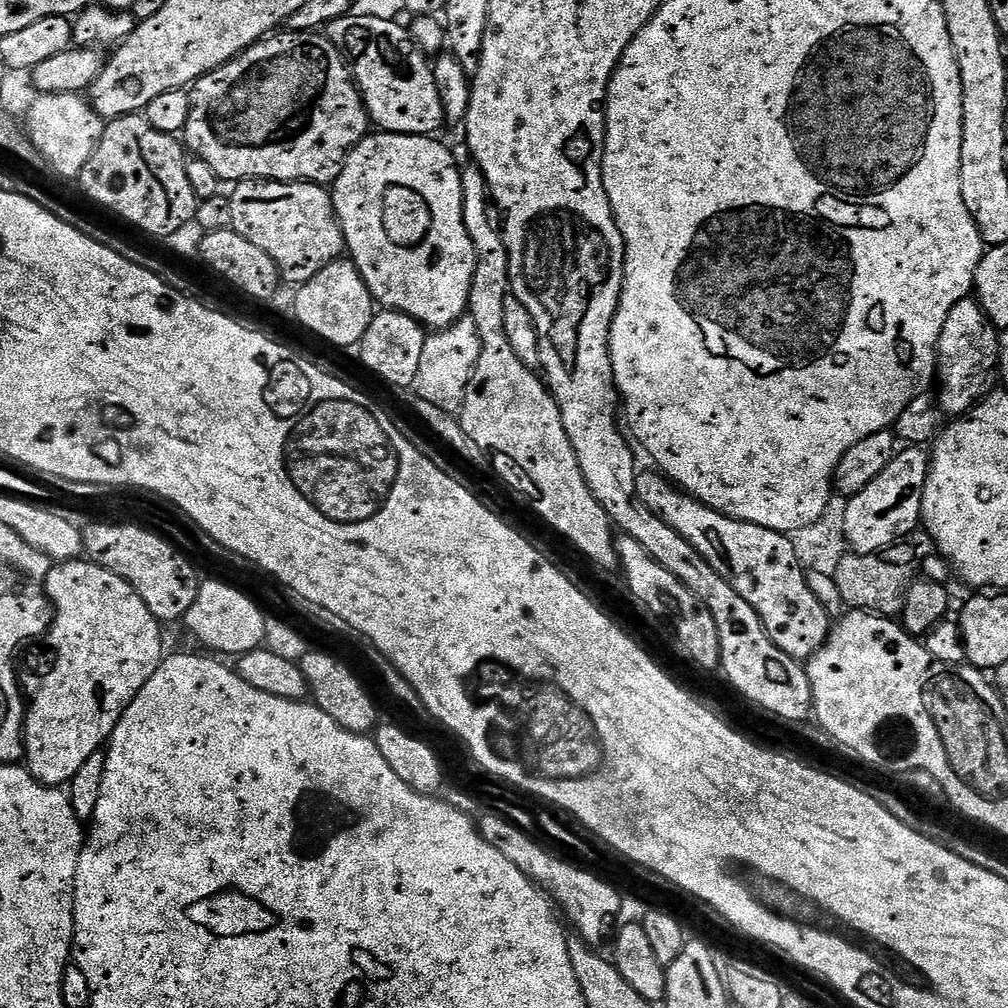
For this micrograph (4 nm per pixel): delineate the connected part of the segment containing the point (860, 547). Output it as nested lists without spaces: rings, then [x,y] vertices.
[[[908,446],[897,451],[889,466],[878,474],[872,482],[858,494],[848,498],[844,516],[844,532],[847,547],[863,556],[873,556],[884,552],[888,546],[910,535],[921,523],[921,500],[927,474],[929,472],[929,453],[920,446]]]

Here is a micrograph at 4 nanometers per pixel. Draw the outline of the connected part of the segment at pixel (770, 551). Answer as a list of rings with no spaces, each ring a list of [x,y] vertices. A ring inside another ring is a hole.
[[[641,471],[637,475],[636,495],[654,510],[654,514],[658,514],[658,518],[662,518],[662,522],[686,538],[686,542],[690,542],[690,546],[694,546],[694,550],[698,550],[698,554],[702,554],[702,558],[706,558],[706,562],[710,562],[710,566],[714,566],[714,570],[722,574],[722,578],[726,578],[726,582],[730,582],[750,606],[754,606],[778,650],[801,662],[807,661],[826,642],[830,618],[826,610],[822,610],[822,602],[814,598],[806,571],[799,564],[787,534],[723,516],[695,496],[688,495],[667,476],[651,471]]]

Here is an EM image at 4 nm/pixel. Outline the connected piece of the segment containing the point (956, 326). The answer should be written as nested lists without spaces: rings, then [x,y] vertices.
[[[975,298],[958,302],[950,314],[946,314],[946,326],[942,326],[937,351],[937,381],[940,394],[936,396],[939,409],[957,418],[976,406],[979,394],[962,392],[962,390],[978,390],[984,392],[995,387],[999,373],[1000,332],[988,320],[982,306]]]

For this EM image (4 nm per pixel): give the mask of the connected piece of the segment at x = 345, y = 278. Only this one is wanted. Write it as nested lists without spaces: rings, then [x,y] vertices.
[[[341,258],[318,270],[310,282],[301,284],[297,290],[294,316],[300,319],[304,328],[309,328],[316,336],[337,344],[340,348],[359,345],[366,326],[370,326],[374,315],[374,301],[368,293],[366,282],[360,276],[351,259]]]

